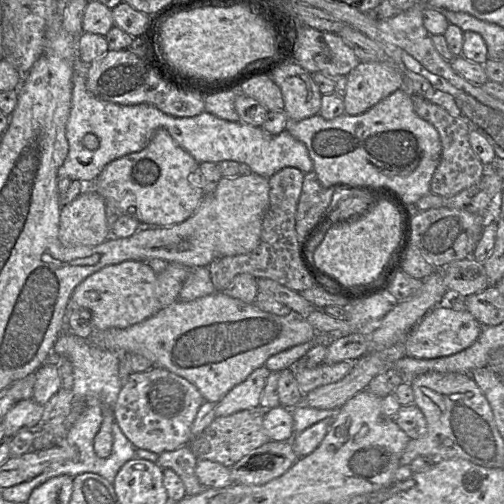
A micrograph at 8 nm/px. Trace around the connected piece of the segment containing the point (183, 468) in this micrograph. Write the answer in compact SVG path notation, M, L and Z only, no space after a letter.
M184 445L173 451L160 453L156 463L162 469L172 469L181 478L186 495L192 496L207 489L195 474L197 461L188 445Z

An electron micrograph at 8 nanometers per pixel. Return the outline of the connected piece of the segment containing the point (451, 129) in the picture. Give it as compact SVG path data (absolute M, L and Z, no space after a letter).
M411 95L411 99L415 113L436 128L442 144L441 159L430 183L431 193L439 196L453 196L478 183L487 167L482 164L471 148L468 125L460 118L451 115L441 106L420 95Z

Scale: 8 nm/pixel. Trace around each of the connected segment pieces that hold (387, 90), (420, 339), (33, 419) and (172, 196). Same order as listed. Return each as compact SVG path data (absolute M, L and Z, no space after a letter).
M393 61L359 63L347 75L345 113L361 115L402 87L402 73Z
M436 306L410 331L406 340L406 356L433 359L454 355L471 346L482 330L480 323L468 310L453 310Z
M25 399L17 402L1 420L7 435L15 436L22 429L29 429L42 421L44 405Z
M159 128L143 150L111 161L104 167L93 185L87 188L95 190L104 199L106 205L116 207L121 215L132 216L142 224L172 226L191 217L204 197L196 179L198 164L174 141L166 129Z

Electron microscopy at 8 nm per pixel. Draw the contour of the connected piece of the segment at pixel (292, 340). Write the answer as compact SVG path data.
M221 291L193 301L177 300L152 317L128 328L95 331L89 338L93 344L117 354L139 354L159 366L185 378L196 386L205 401L218 403L233 387L243 382L267 359L293 346L311 341L318 333L305 318L278 316L264 312L253 303L234 299Z

